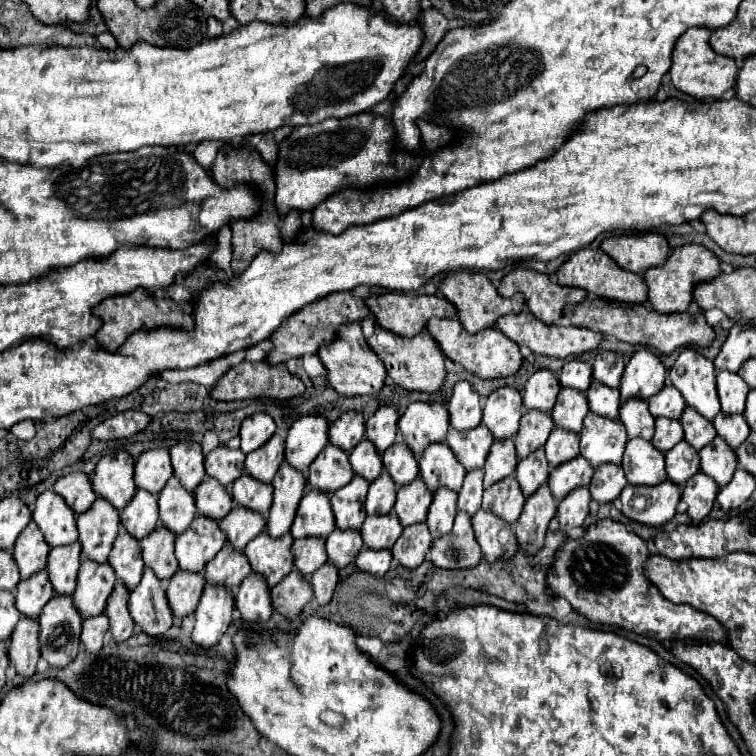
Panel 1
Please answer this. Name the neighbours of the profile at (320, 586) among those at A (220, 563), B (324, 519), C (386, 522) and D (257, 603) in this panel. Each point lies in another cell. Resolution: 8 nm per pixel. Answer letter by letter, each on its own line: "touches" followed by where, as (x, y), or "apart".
A: apart
B: apart
C: apart
D: apart

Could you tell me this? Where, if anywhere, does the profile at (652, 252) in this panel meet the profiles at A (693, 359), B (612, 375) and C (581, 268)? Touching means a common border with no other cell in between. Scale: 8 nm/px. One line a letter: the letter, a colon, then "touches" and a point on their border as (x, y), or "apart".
A: apart
B: apart
C: touches (618, 264)

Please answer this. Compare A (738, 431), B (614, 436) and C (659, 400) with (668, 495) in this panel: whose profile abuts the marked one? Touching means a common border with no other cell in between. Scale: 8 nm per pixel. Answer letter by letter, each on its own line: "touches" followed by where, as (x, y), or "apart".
A: apart
B: apart
C: apart

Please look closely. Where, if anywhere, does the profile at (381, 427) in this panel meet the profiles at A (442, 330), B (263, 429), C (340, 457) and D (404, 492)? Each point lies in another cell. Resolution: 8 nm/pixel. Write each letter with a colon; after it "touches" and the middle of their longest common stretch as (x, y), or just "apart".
A: apart
B: apart
C: apart
D: apart

